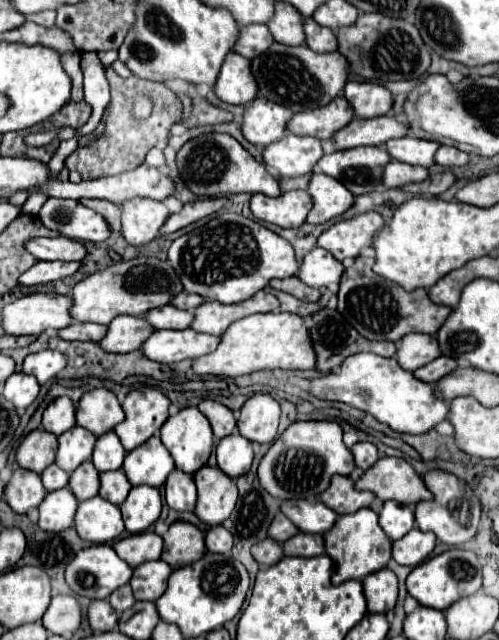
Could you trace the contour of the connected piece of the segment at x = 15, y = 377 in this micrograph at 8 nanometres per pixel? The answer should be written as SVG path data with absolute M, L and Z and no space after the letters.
M12 373L12 377L2 387L2 395L16 407L18 415L26 411L26 407L38 397L40 385L34 375L26 373Z

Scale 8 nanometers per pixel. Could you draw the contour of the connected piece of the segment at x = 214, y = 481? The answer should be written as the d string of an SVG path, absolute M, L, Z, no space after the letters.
M204 465L194 473L194 481L198 487L198 503L194 509L196 517L210 527L222 525L236 507L238 489L234 479L218 467Z

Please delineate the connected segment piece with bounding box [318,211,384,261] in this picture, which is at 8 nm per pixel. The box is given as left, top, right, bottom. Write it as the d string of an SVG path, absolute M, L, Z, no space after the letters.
M368 211L352 219L344 219L344 221L330 225L318 237L318 245L330 251L338 261L344 261L346 257L354 259L358 257L362 247L372 245L374 233L378 233L382 225L384 225L382 215L376 211Z

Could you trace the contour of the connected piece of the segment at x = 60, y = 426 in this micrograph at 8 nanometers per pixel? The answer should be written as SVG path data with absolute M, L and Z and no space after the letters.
M58 397L52 401L42 417L42 427L54 435L62 435L64 431L76 425L74 419L74 403L68 397Z

